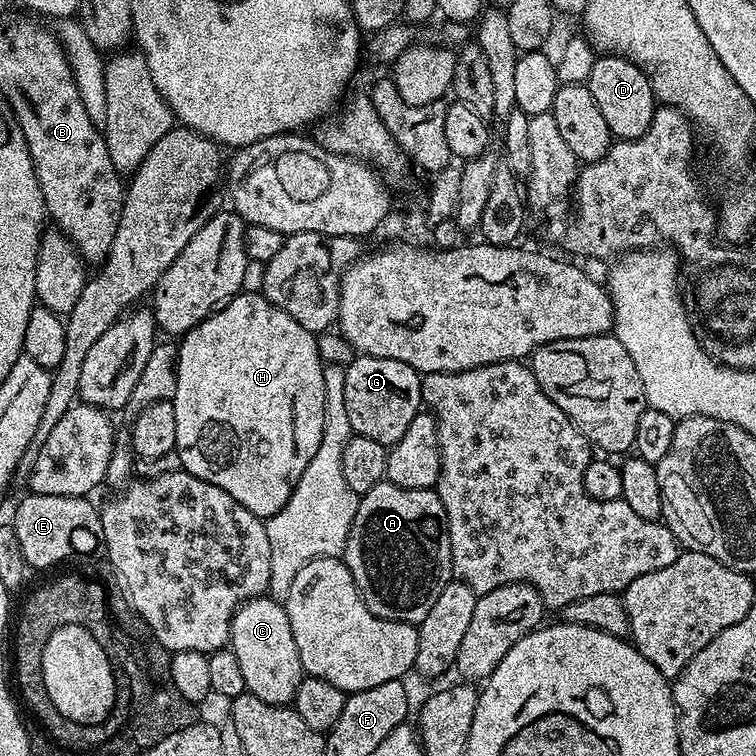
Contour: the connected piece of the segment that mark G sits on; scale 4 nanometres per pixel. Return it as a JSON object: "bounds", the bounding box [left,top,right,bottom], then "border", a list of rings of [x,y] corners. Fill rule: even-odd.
{"bounds":[346,356,422,446],"border":[[[377,356],[355,357],[357,360],[347,361],[346,374],[346,415],[350,417],[350,426],[357,436],[374,438],[374,442],[382,442],[391,446],[406,434],[410,422],[422,410],[420,398],[421,373],[415,372],[406,362],[398,362],[394,358],[378,358]]]}

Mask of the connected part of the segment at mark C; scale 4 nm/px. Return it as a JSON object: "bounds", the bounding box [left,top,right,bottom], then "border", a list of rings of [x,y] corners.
{"bounds":[230,594,306,706],"border":[[[267,594],[247,600],[232,619],[230,647],[234,658],[238,658],[238,666],[242,670],[242,678],[246,678],[246,689],[251,695],[262,698],[262,702],[267,704],[288,706],[295,701],[296,691],[306,673],[302,662],[298,658],[298,646],[294,646],[294,634],[290,630],[290,618],[286,614],[281,601],[273,600]]]}

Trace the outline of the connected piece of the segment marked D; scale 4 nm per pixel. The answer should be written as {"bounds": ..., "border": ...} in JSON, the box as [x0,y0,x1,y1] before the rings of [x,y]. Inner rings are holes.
{"bounds":[586,54,658,140],"border":[[[615,54],[597,55],[586,83],[616,140],[637,140],[650,130],[658,101],[647,74],[633,60]]]}

